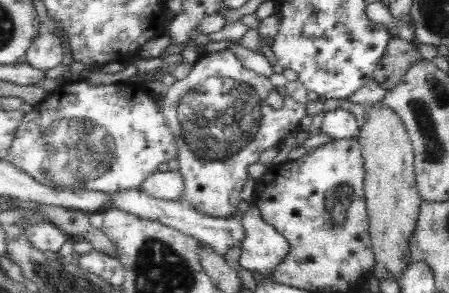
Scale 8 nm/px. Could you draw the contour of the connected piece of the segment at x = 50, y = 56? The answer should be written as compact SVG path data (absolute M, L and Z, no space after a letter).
M52 33L38 34L25 52L26 64L43 74L63 62L60 39Z

